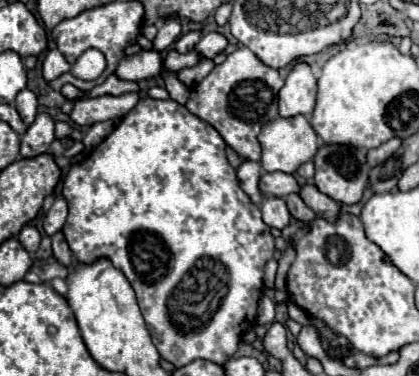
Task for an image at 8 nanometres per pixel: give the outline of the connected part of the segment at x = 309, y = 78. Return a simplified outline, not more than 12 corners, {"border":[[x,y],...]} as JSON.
{"border":[[295,63],[279,93],[279,117],[309,117],[317,79]]}

